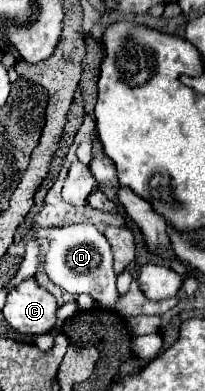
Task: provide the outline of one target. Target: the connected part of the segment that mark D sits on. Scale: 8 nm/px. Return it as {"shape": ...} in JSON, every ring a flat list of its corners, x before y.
{"shape":[[74,224,68,228,40,230,42,238,50,238,50,250,46,252,44,264,48,278,70,294,88,294,100,308,114,310,120,294,116,290,116,272,112,270,110,244,92,224]]}

